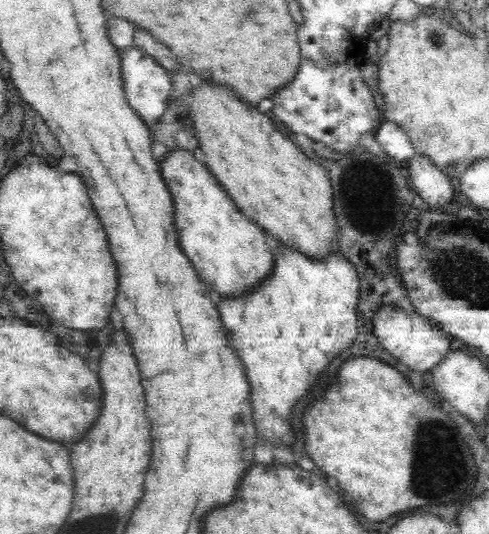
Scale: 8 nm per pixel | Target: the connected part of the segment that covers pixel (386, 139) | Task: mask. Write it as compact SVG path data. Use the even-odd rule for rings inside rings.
M384 120L372 135L375 138L375 142L382 148L382 154L395 158L397 161L409 160L416 153L410 138L394 122Z

